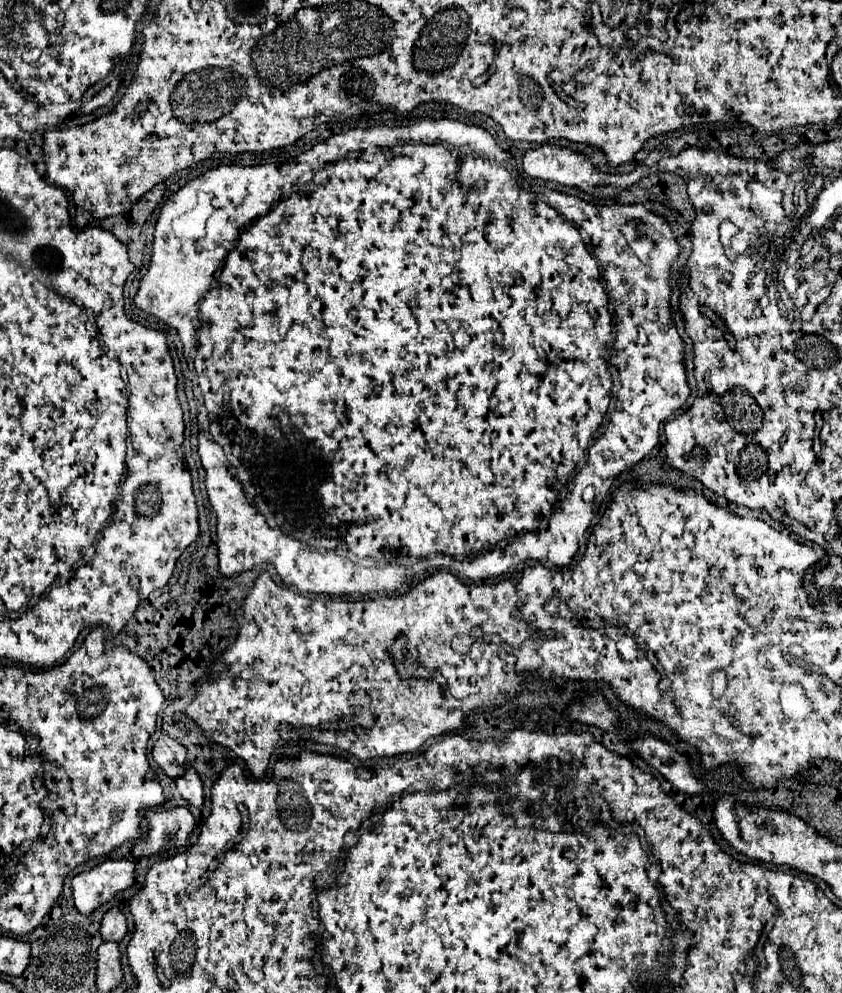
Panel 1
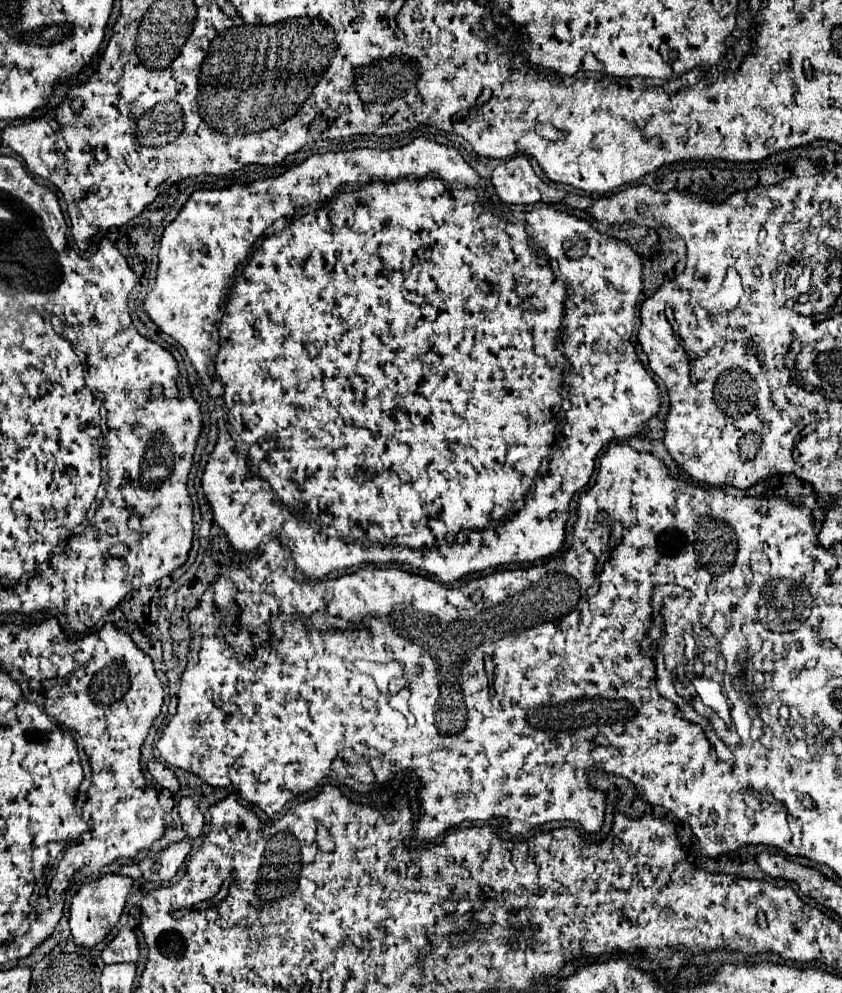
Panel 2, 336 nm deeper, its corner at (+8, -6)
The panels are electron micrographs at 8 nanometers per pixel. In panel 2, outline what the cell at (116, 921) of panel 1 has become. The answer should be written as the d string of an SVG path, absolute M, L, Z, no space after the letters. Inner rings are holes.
M120 928L114 940L102 950L102 960L106 964L136 962L138 960L138 940L130 928Z

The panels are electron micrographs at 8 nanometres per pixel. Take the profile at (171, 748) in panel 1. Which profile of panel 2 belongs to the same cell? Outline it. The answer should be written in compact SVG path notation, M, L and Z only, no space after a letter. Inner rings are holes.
M152 758L152 760L148 762L148 772L154 776L154 780L156 780L162 788L166 788L166 790L170 790L170 792L178 792L178 788L180 788L178 778L176 778L176 774L174 774L164 762Z

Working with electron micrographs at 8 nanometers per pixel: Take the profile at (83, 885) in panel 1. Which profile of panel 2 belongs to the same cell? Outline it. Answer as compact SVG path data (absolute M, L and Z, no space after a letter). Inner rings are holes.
M104 874L102 878L80 886L70 904L70 930L78 946L96 946L98 942L104 940L104 936L116 926L130 888L132 878L126 878L122 874Z

